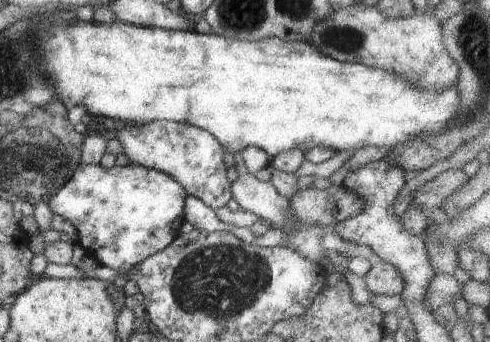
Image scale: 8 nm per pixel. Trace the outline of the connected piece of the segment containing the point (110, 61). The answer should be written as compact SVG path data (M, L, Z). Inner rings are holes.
M72 20L72 22L58 22L54 26L44 24L44 28L40 28L44 32L38 34L38 48L42 48L40 58L44 58L40 62L40 66L44 66L50 74L50 78L54 80L54 86L60 94L60 102L72 102L75 104L84 104L86 112L92 115L104 116L106 121L112 122L114 125L119 123L134 123L146 124L152 121L174 121L180 124L194 125L195 127L210 132L216 140L220 142L225 151L230 151L234 154L244 150L245 147L254 146L261 148L267 152L270 157L276 156L279 152L292 149L300 149L303 153L310 148L316 146L326 146L332 150L358 150L368 146L386 146L386 148L395 148L422 134L430 134L434 132L442 132L446 130L448 122L452 122L462 106L462 96L458 92L456 85L450 88L440 90L424 90L418 88L410 82L406 82L404 78L392 74L392 72L384 72L384 70L376 70L376 68L368 68L362 64L352 64L349 62L340 62L335 58L324 56L318 48L311 43L296 41L282 41L276 37L265 38L257 41L234 40L226 38L222 35L203 34L193 30L172 30L172 28L150 28L144 26L130 25L120 23L118 21L112 24L92 22L83 22L82 20Z

